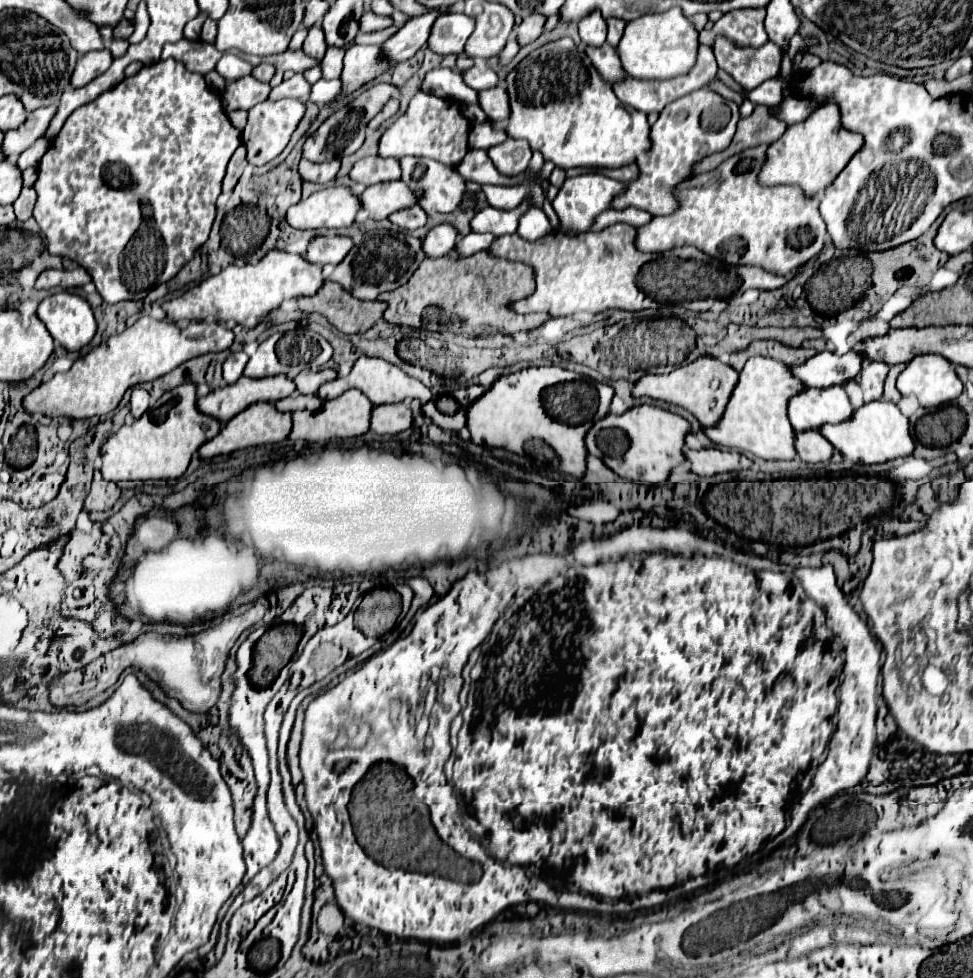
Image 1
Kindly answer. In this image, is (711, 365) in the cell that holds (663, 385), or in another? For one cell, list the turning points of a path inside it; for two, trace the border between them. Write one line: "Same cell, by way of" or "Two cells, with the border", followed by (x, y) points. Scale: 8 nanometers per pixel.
Same cell, by way of (687, 380)

